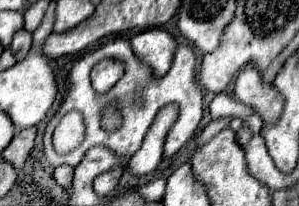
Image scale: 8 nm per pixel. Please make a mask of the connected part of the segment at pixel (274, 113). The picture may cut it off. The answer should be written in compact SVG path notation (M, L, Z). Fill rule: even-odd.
M242 70L234 80L234 96L246 106L254 106L262 120L274 122L282 112L282 98L270 86L264 84L256 70Z

